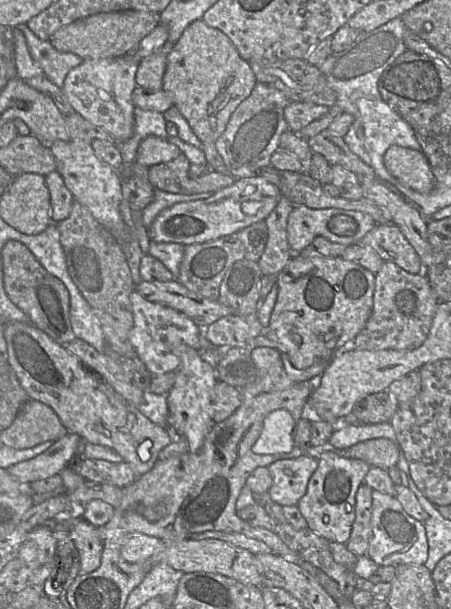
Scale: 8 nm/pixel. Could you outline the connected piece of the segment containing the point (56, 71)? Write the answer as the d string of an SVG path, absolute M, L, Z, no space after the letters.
M20 24L17 28L25 37L32 59L52 83L62 88L67 73L80 65L83 59L76 54L56 50L48 40L37 37L27 24Z

